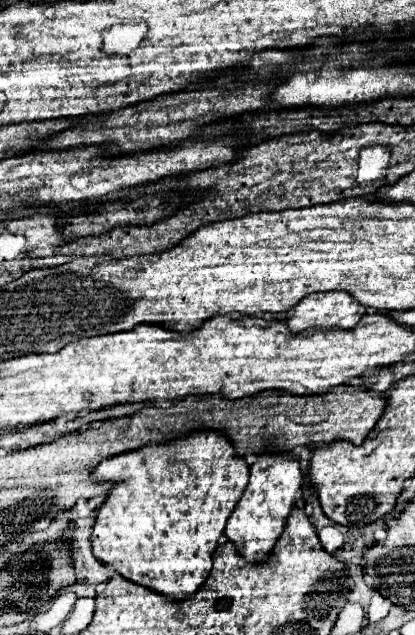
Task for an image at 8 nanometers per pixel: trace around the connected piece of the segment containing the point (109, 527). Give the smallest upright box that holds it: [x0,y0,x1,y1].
[92,432,248,602]

